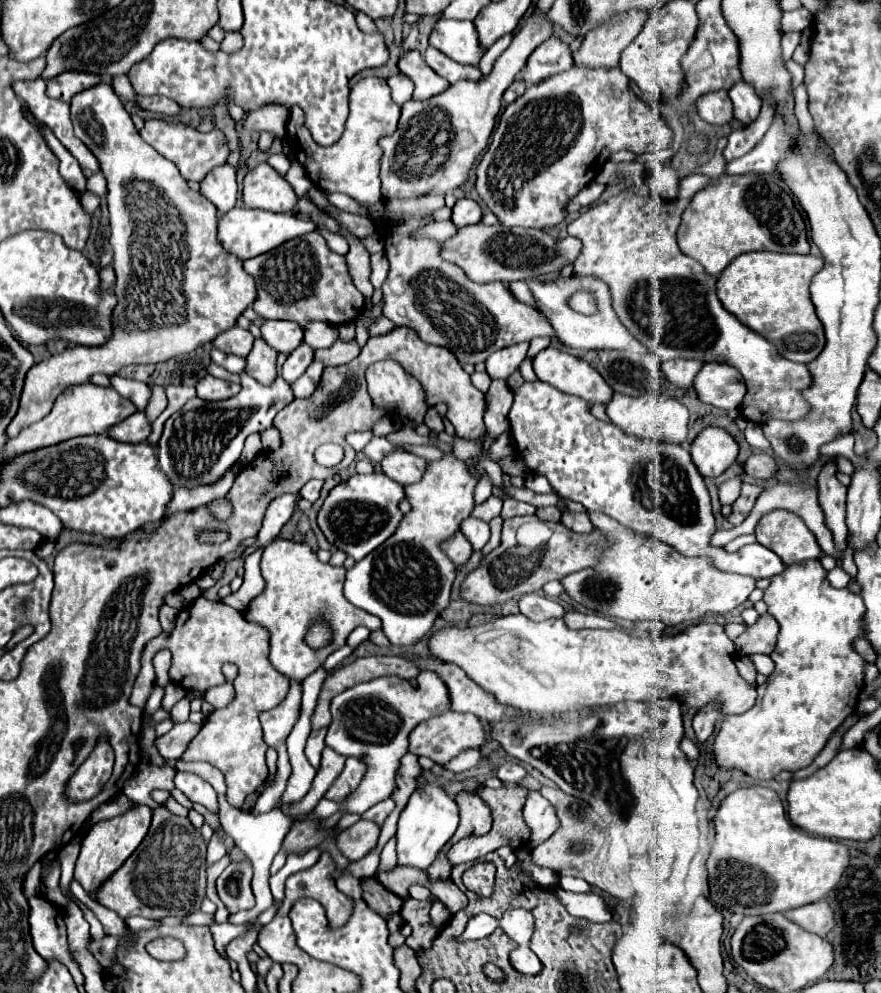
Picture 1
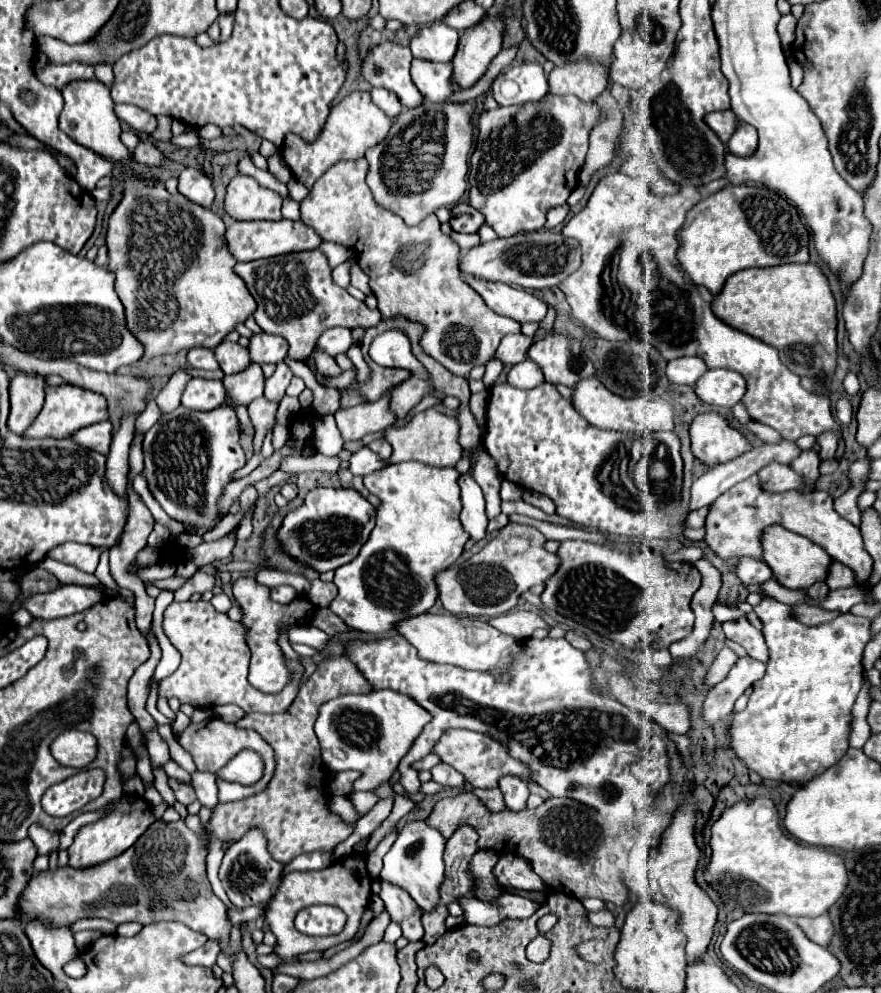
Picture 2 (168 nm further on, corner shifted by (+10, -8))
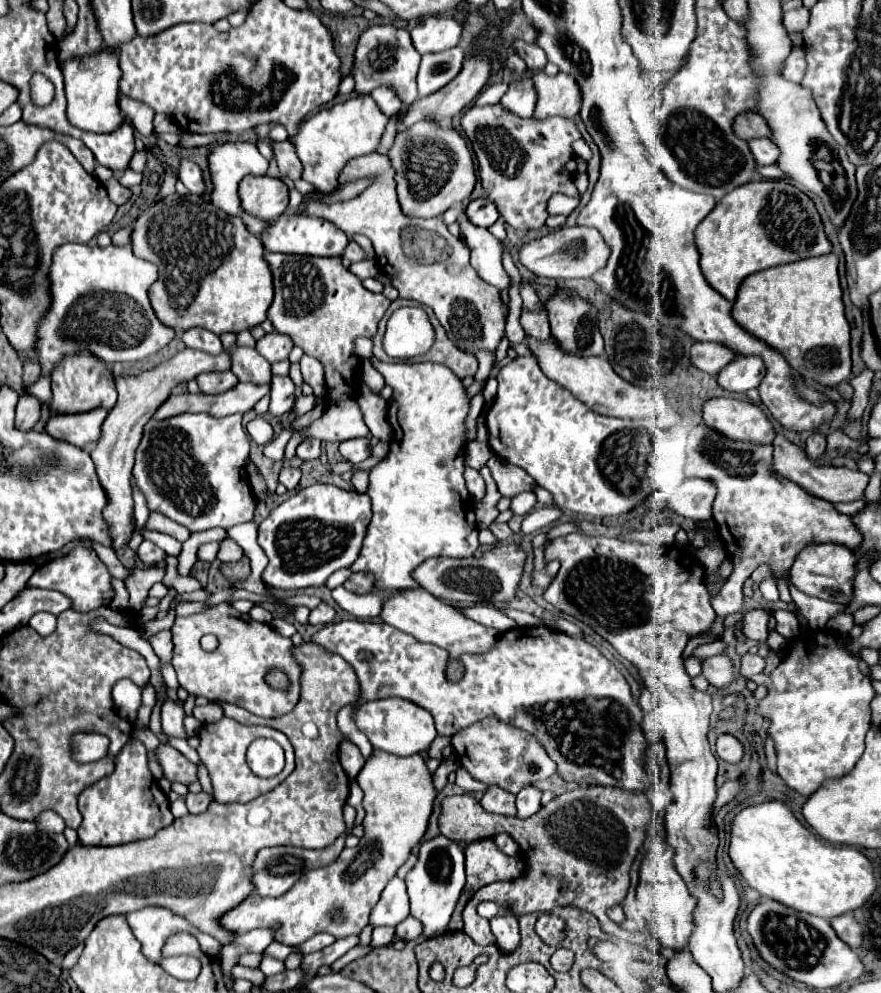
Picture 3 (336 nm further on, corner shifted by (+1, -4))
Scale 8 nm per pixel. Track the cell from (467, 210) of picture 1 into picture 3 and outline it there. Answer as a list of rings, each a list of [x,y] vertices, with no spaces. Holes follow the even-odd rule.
[[[476,198],[476,200],[472,200],[466,206],[466,216],[468,216],[468,220],[474,226],[482,226],[482,228],[492,226],[500,218],[496,206],[488,198]]]

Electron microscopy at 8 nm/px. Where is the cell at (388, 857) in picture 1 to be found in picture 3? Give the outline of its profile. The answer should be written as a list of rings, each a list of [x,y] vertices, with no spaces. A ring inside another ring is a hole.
[[[408,916],[396,926],[396,936],[402,940],[416,940],[420,934],[422,934],[422,924],[418,924],[414,916]]]

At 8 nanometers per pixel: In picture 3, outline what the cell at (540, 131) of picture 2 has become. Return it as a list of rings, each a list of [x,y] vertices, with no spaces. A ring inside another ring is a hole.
[[[492,104],[472,106],[462,116],[462,128],[476,154],[482,188],[512,228],[534,230],[544,226],[548,218],[548,200],[556,192],[578,196],[574,174],[566,170],[566,162],[574,158],[572,142],[582,138],[574,118],[566,120],[554,116],[546,120],[522,120],[520,116],[506,112],[502,104]]]

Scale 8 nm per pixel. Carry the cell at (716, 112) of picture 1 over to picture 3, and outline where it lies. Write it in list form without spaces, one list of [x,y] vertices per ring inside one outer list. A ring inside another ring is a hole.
[[[744,112],[744,114],[738,114],[734,118],[734,134],[738,138],[744,138],[744,140],[762,138],[762,136],[770,138],[770,128],[768,128],[766,120],[760,114]]]

